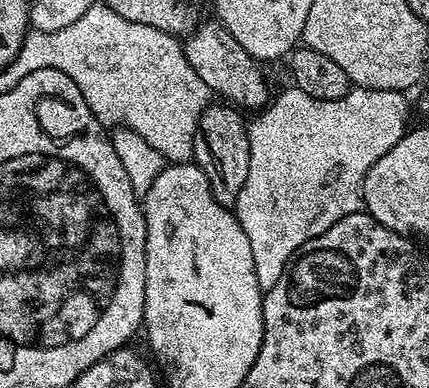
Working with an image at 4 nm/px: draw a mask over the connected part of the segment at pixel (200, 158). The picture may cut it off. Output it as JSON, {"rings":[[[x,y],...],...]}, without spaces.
{"rings":[[[209,103],[206,111],[200,113],[200,131],[192,143],[194,163],[206,174],[212,187],[214,198],[223,208],[235,209],[238,194],[246,183],[246,173],[250,171],[250,138],[248,124],[235,107]]]}

